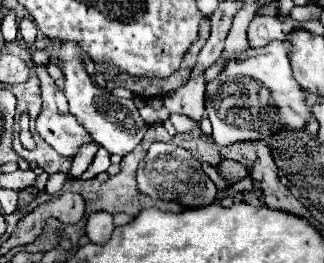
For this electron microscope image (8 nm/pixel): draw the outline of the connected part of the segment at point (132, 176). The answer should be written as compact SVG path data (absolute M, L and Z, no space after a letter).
M152 124L152 126L148 128L144 140L142 140L128 156L124 156L124 168L122 168L120 174L108 178L106 182L100 182L100 180L96 180L96 178L84 180L84 182L68 180L68 182L64 184L64 192L78 192L78 194L86 200L86 204L88 204L88 214L90 214L90 212L108 212L108 214L124 212L124 214L136 216L136 214L140 214L144 208L160 208L160 210L170 210L170 212L172 212L172 210L174 210L174 212L182 212L182 210L184 210L182 204L178 204L178 202L164 202L164 200L152 200L150 196L140 194L140 190L136 188L136 168L138 168L140 160L146 156L150 144L154 144L154 142L174 142L174 144L182 144L182 142L184 142L182 138L184 138L184 134L170 136L162 124Z

